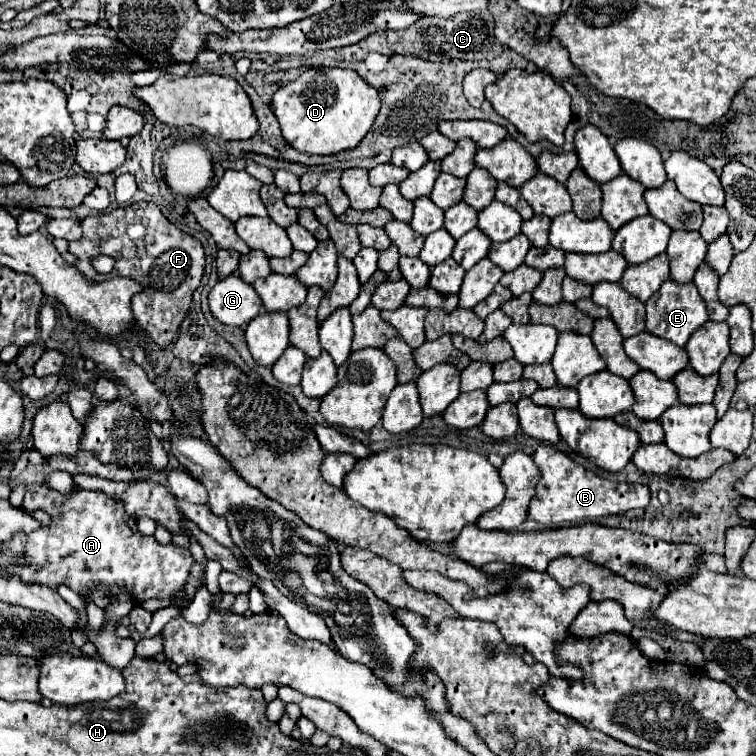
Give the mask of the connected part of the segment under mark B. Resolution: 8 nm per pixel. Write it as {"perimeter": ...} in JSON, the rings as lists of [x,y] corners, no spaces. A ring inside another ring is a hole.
{"perimeter":[[[538,446],[534,454],[534,462],[542,474],[536,496],[530,502],[530,518],[544,528],[558,528],[566,524],[574,524],[586,518],[622,514],[634,508],[646,508],[650,502],[650,490],[644,484],[626,484],[626,482],[610,482],[606,478],[596,476],[586,470],[564,452],[554,446]]]}

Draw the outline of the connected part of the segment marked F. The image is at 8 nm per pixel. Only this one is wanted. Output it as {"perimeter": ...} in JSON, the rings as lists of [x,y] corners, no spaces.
{"perimeter":[[[136,202],[126,208],[116,208],[110,214],[96,214],[82,220],[84,236],[76,242],[70,242],[70,252],[78,256],[76,268],[90,280],[104,282],[108,274],[98,274],[90,260],[94,256],[106,254],[116,260],[110,278],[128,276],[142,284],[142,292],[132,298],[132,312],[136,324],[160,346],[168,348],[174,340],[182,320],[188,314],[192,294],[200,286],[204,274],[204,250],[202,244],[180,232],[164,214],[156,208],[154,202]]]}

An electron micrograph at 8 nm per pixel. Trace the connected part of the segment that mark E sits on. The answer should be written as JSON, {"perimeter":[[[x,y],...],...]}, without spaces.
{"perimeter":[[[666,280],[660,290],[658,290],[658,300],[656,294],[646,302],[646,332],[670,340],[676,346],[684,346],[688,338],[708,320],[708,312],[704,306],[704,300],[700,298],[696,286],[692,282],[688,284],[678,284],[674,280]]]}

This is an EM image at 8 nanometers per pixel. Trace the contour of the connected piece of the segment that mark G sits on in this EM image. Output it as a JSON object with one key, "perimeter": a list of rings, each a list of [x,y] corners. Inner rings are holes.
{"perimeter":[[[238,274],[218,280],[208,294],[208,306],[212,316],[216,316],[222,324],[236,328],[246,326],[262,310],[260,296]]]}

